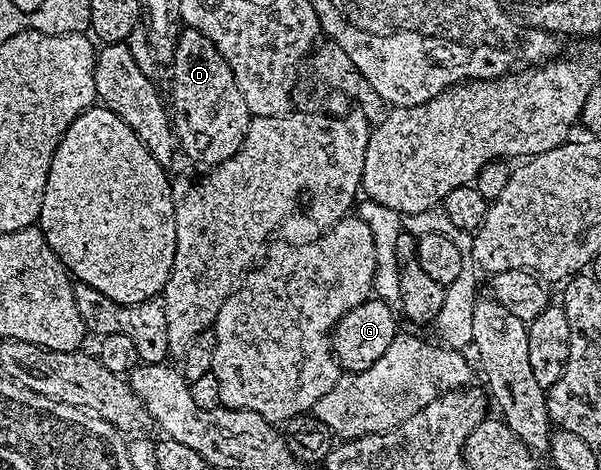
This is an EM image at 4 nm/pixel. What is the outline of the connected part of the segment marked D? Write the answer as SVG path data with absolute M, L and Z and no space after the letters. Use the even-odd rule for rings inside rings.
M186 27L178 34L178 46L168 72L172 128L181 152L183 149L198 165L205 161L210 167L225 165L241 150L252 120L244 95L240 95L236 87L230 64L198 29Z

